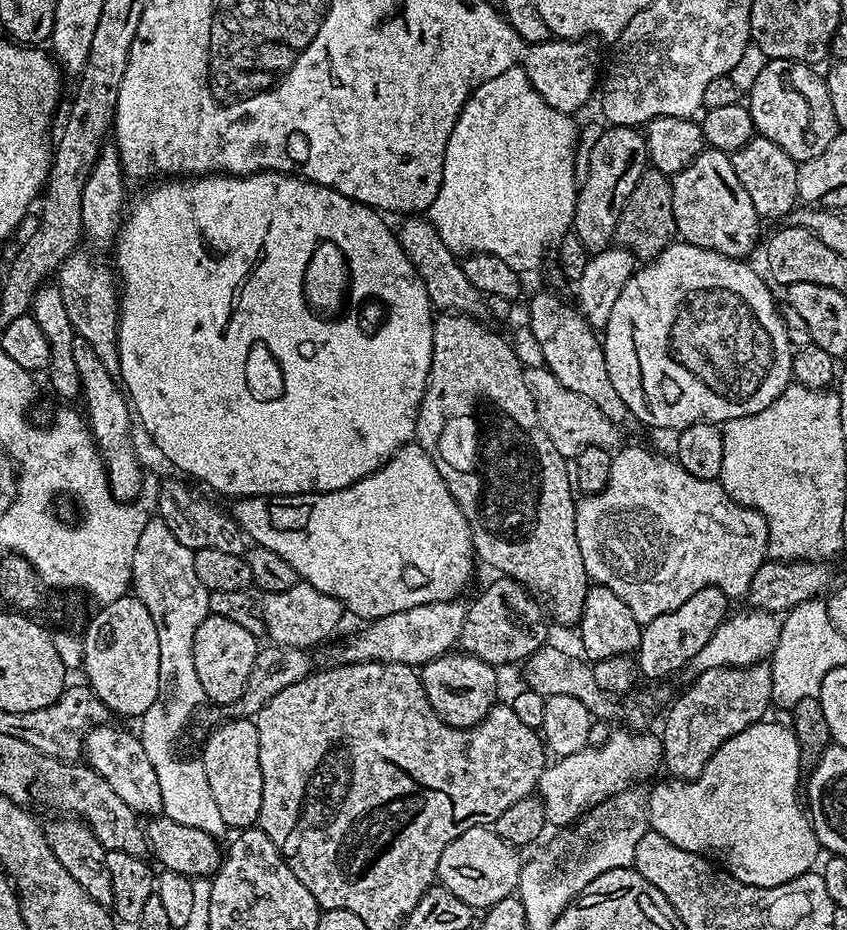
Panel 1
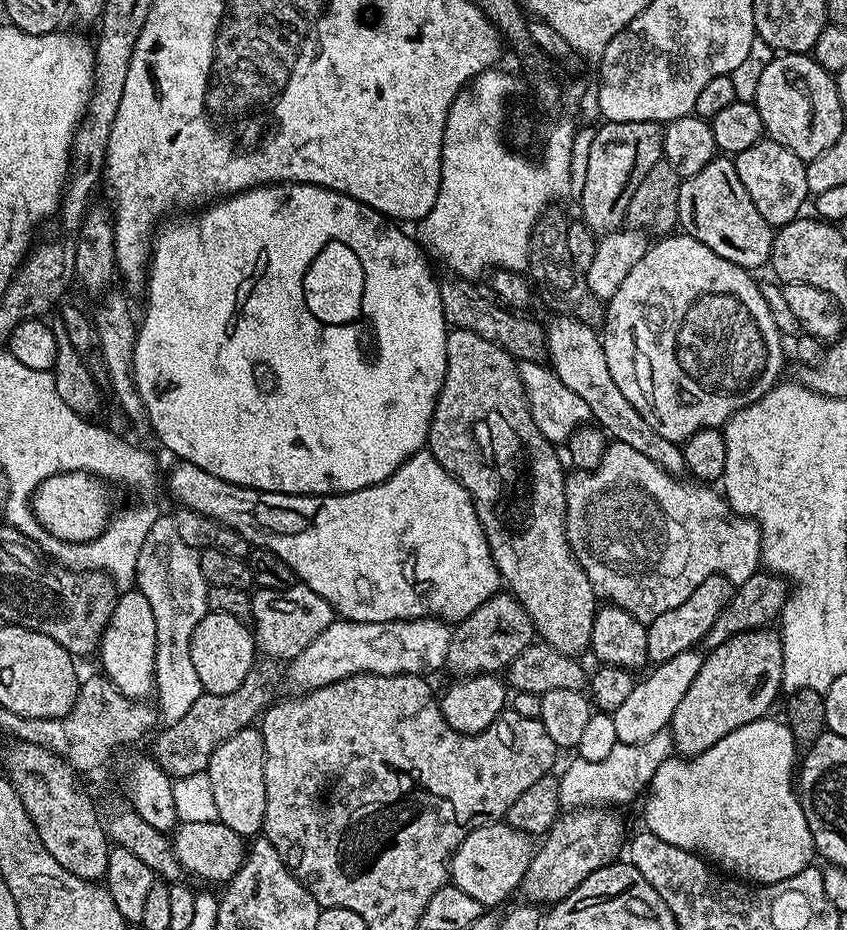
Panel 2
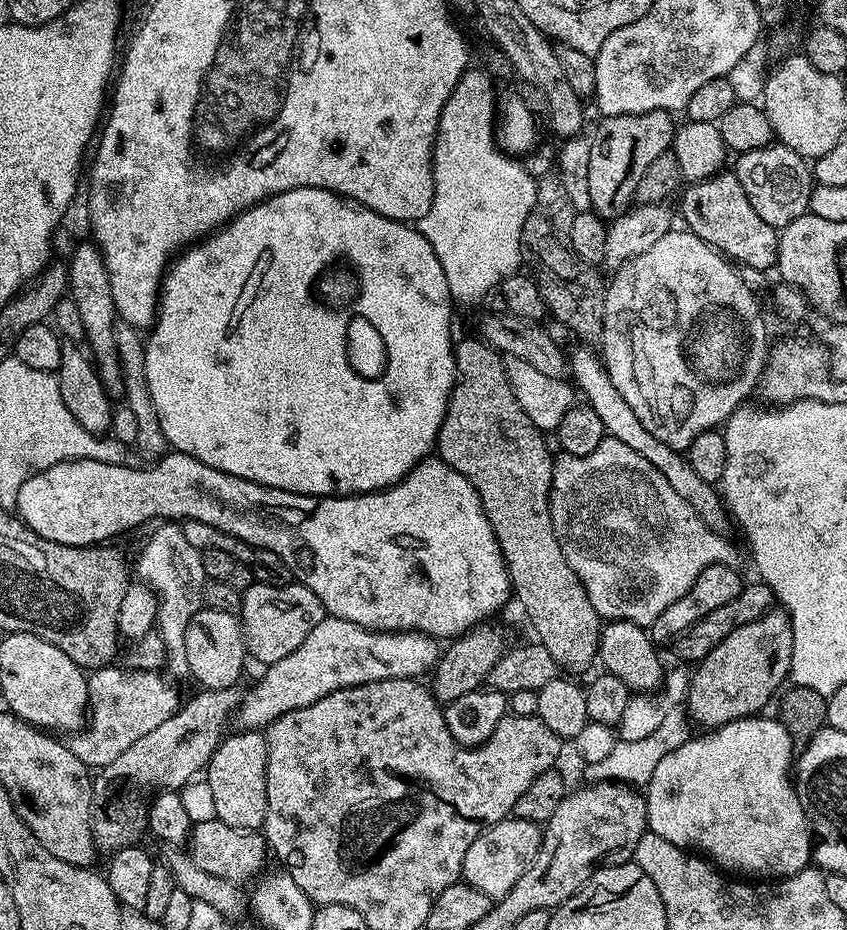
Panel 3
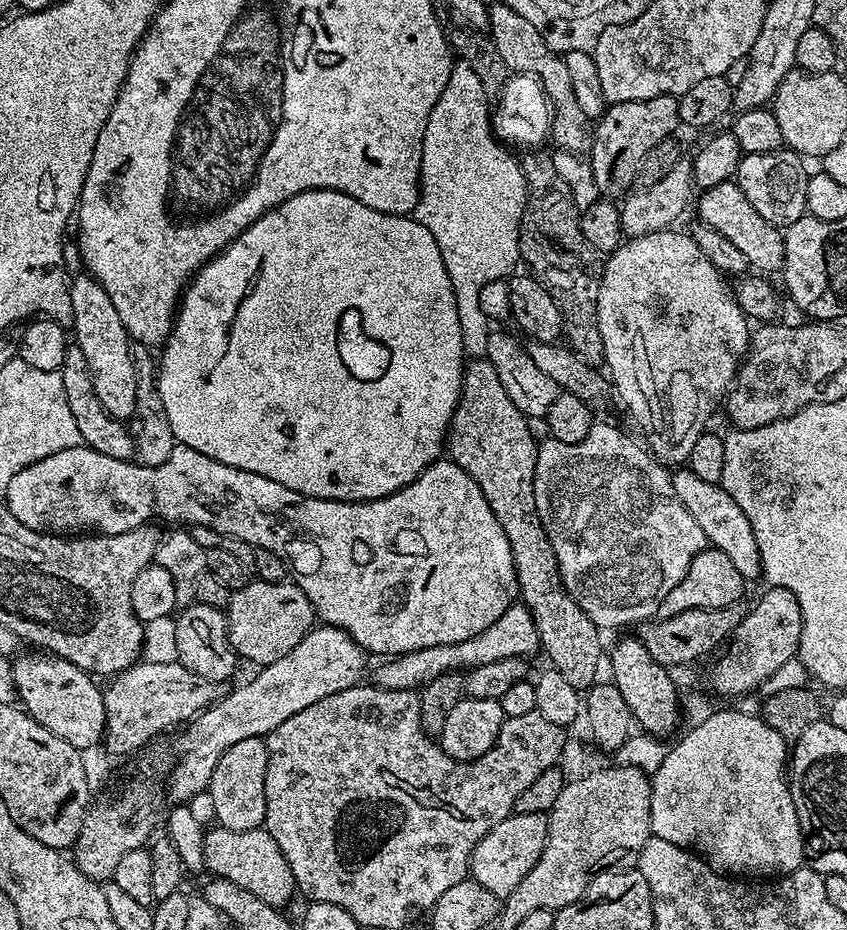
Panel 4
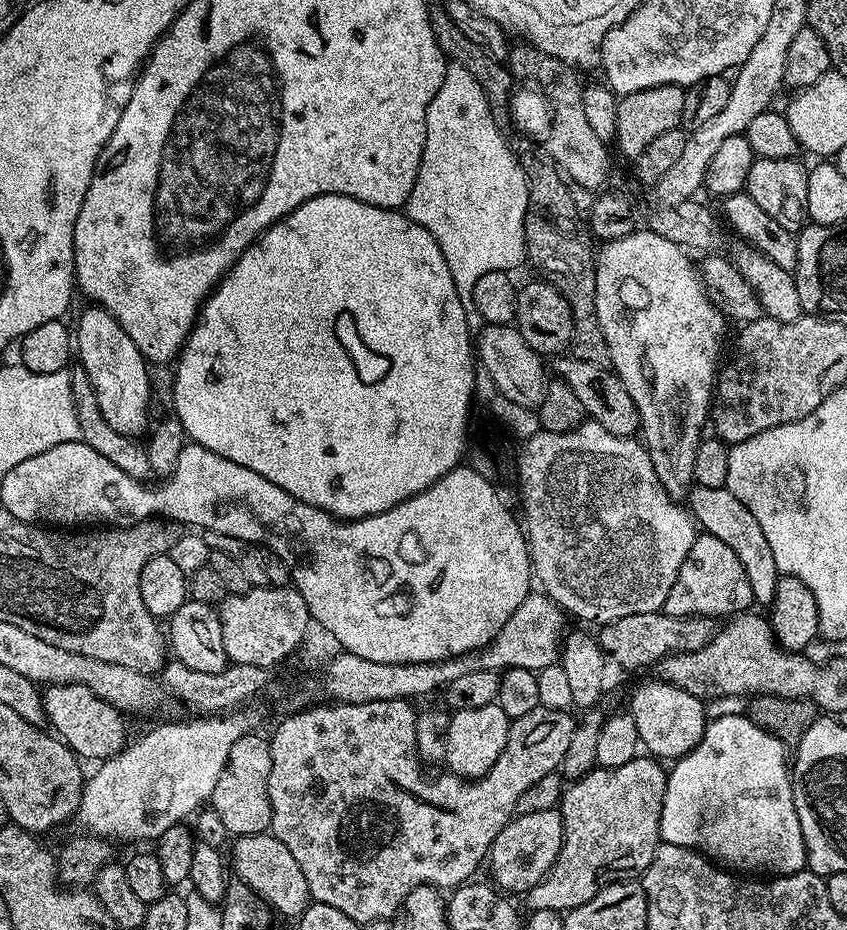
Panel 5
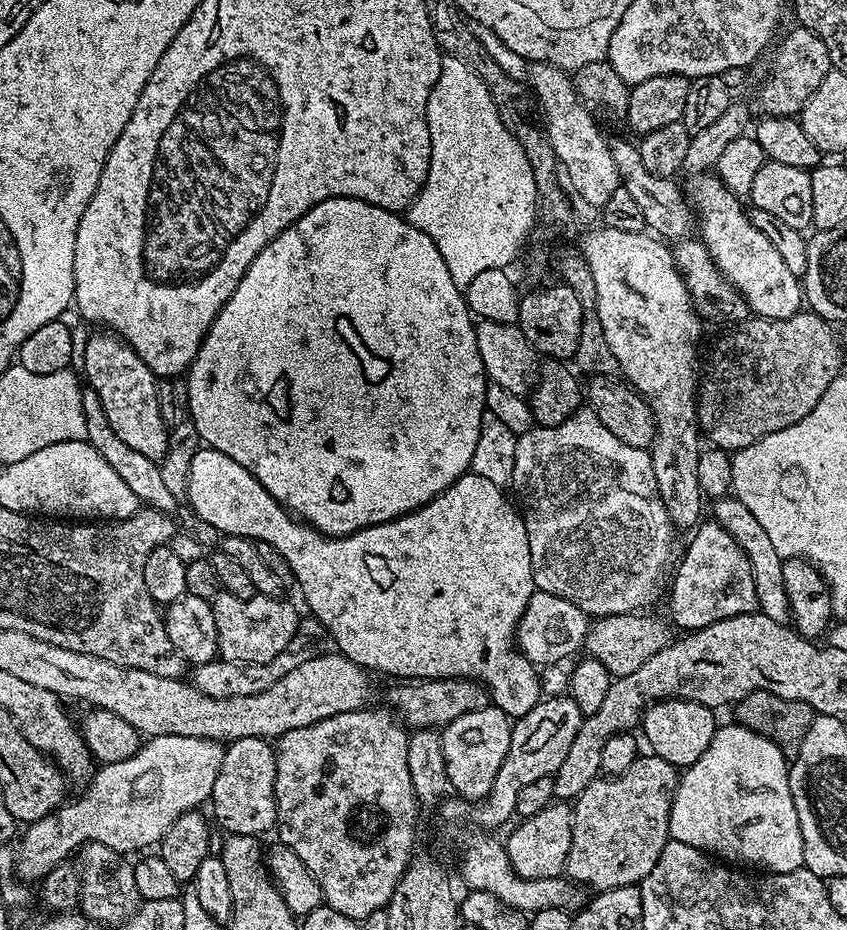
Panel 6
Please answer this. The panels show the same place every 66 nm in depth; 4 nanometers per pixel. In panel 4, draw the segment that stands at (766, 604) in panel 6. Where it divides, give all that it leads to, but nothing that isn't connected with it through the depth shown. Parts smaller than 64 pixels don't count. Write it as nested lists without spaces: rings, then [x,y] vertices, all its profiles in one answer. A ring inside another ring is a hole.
[[[680,466],[671,473],[674,494],[678,494],[678,502],[690,510],[694,522],[698,522],[698,527],[702,529],[705,541],[711,547],[722,550],[730,562],[734,562],[738,574],[742,574],[745,582],[761,579],[764,571],[762,564],[762,554],[758,548],[758,538],[754,536],[754,526],[750,526],[750,518],[742,514],[742,506],[730,498],[730,494],[720,484],[706,482],[703,478],[698,478],[687,466]]]

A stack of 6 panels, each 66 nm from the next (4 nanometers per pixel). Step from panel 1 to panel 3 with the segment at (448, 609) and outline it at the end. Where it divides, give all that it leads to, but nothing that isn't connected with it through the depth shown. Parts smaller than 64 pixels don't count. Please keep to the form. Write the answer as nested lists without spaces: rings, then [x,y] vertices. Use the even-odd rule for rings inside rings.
[[[328,616],[302,641],[298,650],[290,650],[286,658],[278,658],[278,662],[267,665],[263,669],[264,677],[256,686],[243,695],[238,709],[239,727],[244,730],[264,730],[273,724],[282,714],[290,714],[290,710],[302,710],[302,706],[310,706],[318,702],[318,698],[326,698],[326,694],[334,694],[334,690],[362,686],[370,682],[383,680],[411,680],[431,673],[442,655],[441,641],[435,636],[423,636],[420,632],[372,632],[342,618]]]

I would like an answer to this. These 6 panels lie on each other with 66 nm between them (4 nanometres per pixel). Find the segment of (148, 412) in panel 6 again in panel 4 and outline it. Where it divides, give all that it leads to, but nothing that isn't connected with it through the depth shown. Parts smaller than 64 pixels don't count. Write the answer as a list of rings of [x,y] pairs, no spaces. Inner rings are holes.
[[[81,274],[71,277],[68,293],[72,303],[70,332],[74,337],[74,346],[82,350],[82,355],[86,357],[86,366],[90,366],[90,378],[94,381],[98,399],[102,401],[102,406],[106,406],[106,414],[116,420],[131,421],[136,416],[138,378],[132,357],[134,344],[126,326],[122,326],[122,318],[118,318],[118,310],[114,310],[110,294],[102,290],[93,276]]]

